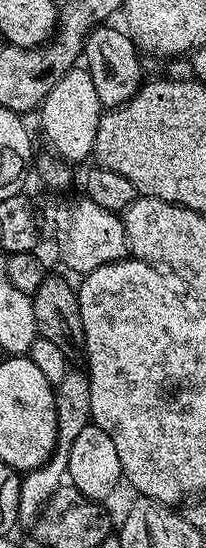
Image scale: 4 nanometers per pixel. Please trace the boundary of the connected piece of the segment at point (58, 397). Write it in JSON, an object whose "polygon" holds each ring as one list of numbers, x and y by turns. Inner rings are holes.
{"polygon":[[85,370,70,371,62,380,57,380,54,387,54,400,56,401,56,421,58,432,56,433,56,445,50,460,36,469,25,472,22,475,20,485,20,505,18,506,18,527,24,529,33,528,42,515,42,510,48,505,48,501,67,482,69,473,69,454,76,437,84,428,92,423,92,393,90,381]]}

